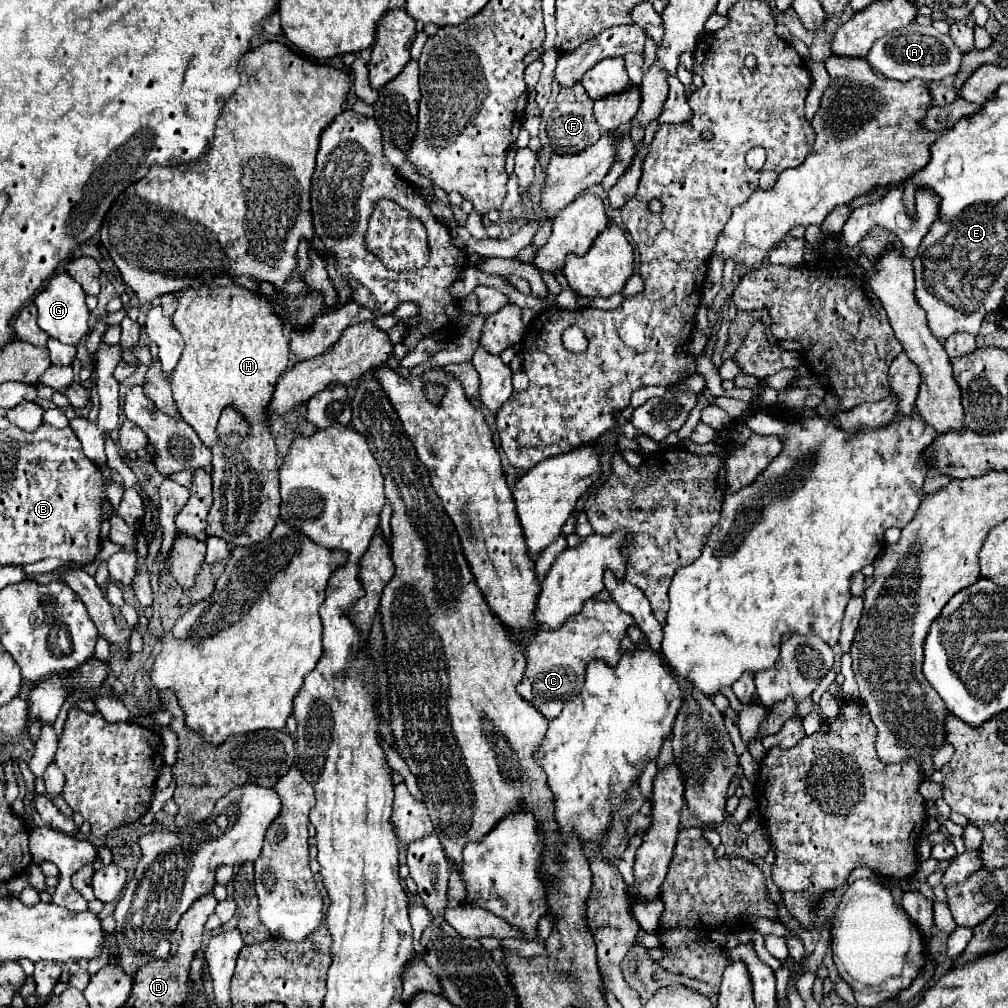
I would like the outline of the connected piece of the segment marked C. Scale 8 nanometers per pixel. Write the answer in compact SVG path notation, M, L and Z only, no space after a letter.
M590 599L586 609L578 617L570 617L558 629L540 629L528 643L528 665L524 679L518 685L518 693L530 701L548 721L558 717L564 701L572 701L584 687L586 665L594 659L604 661L606 665L616 665L620 661L620 641L626 635L628 627L634 625L634 619L618 609L618 605Z

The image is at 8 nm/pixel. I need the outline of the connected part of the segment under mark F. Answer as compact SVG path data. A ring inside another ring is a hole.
M574 85L574 89L560 89L560 93L556 97L556 107L546 123L546 131L550 137L552 149L558 155L580 153L582 149L586 149L588 145L592 145L594 141L600 139L600 129L598 129L598 123L594 121L592 105L594 105L594 101L590 101L590 97L586 97L586 91L582 85Z

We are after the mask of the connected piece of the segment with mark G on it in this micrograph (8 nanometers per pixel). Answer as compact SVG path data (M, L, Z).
M68 273L54 275L46 289L36 295L34 303L38 307L38 327L42 327L42 331L46 331L48 337L58 339L64 345L78 345L90 333L90 311L86 307L86 293L78 283L74 283L74 279Z

